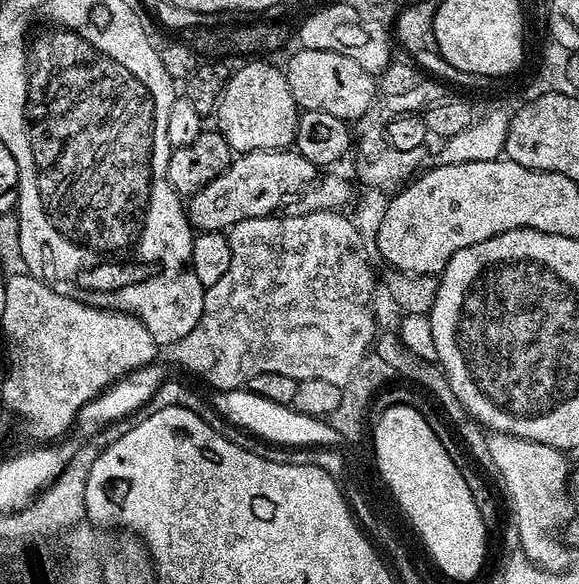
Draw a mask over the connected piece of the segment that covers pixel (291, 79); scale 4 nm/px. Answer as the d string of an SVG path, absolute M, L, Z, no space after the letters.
M297 49L297 54L286 65L290 92L294 92L294 100L301 111L321 110L330 112L330 116L338 116L342 121L352 124L355 118L360 118L375 103L378 98L378 82L373 75L366 72L366 68L354 64L350 56L342 56L338 52L326 52L325 50Z

